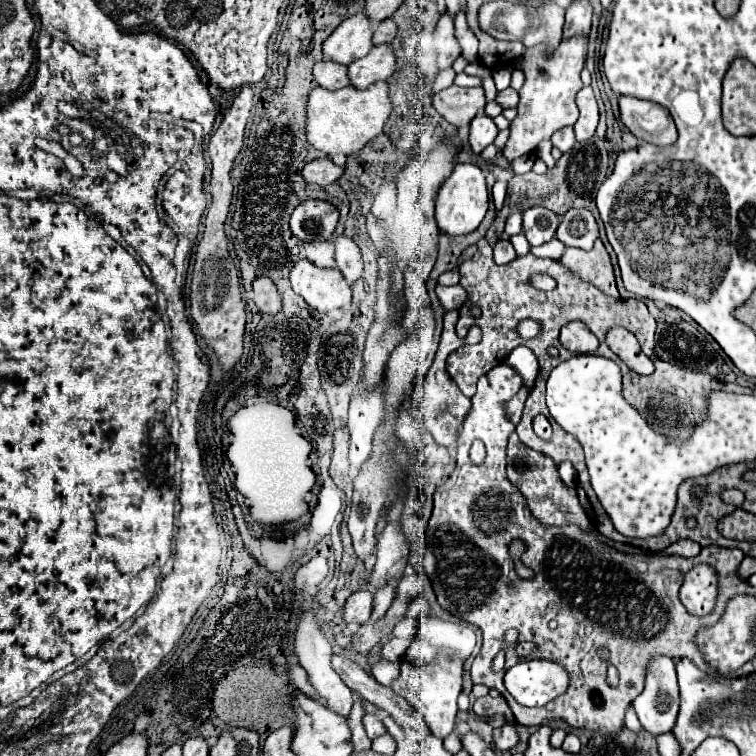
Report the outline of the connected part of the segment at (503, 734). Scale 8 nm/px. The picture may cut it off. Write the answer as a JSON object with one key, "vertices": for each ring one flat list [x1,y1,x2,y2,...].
{"vertices":[[507,723,499,729,493,731,493,741,495,741,495,747,501,749,501,751,507,751,507,749,513,749,517,743,519,743,519,737,517,737,517,731,515,731,515,725]]}

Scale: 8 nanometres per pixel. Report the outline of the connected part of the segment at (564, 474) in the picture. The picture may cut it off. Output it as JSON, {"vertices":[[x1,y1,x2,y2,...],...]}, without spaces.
{"vertices":[[561,463,559,465,559,475,561,475,561,479,569,485,569,487,573,487,575,485,575,467,571,465,571,463]]}

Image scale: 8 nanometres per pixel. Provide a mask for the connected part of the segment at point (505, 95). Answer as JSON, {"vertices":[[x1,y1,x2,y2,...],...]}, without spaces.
{"vertices":[[507,87,507,89,503,89,503,91,497,93,495,101,497,101,503,109,507,109,507,107,515,107,517,101,519,101,519,97,517,97,517,91,515,91,515,89]]}

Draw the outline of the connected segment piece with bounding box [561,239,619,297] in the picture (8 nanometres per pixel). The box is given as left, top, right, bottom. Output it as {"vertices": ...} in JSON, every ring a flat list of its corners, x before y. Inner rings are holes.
{"vertices":[[601,239,595,241,595,247,591,251,581,251,571,247,565,249,561,261,571,271,575,271,581,279,599,287,603,293,611,297,619,297,619,291,615,287,615,277,613,277,613,265]]}

